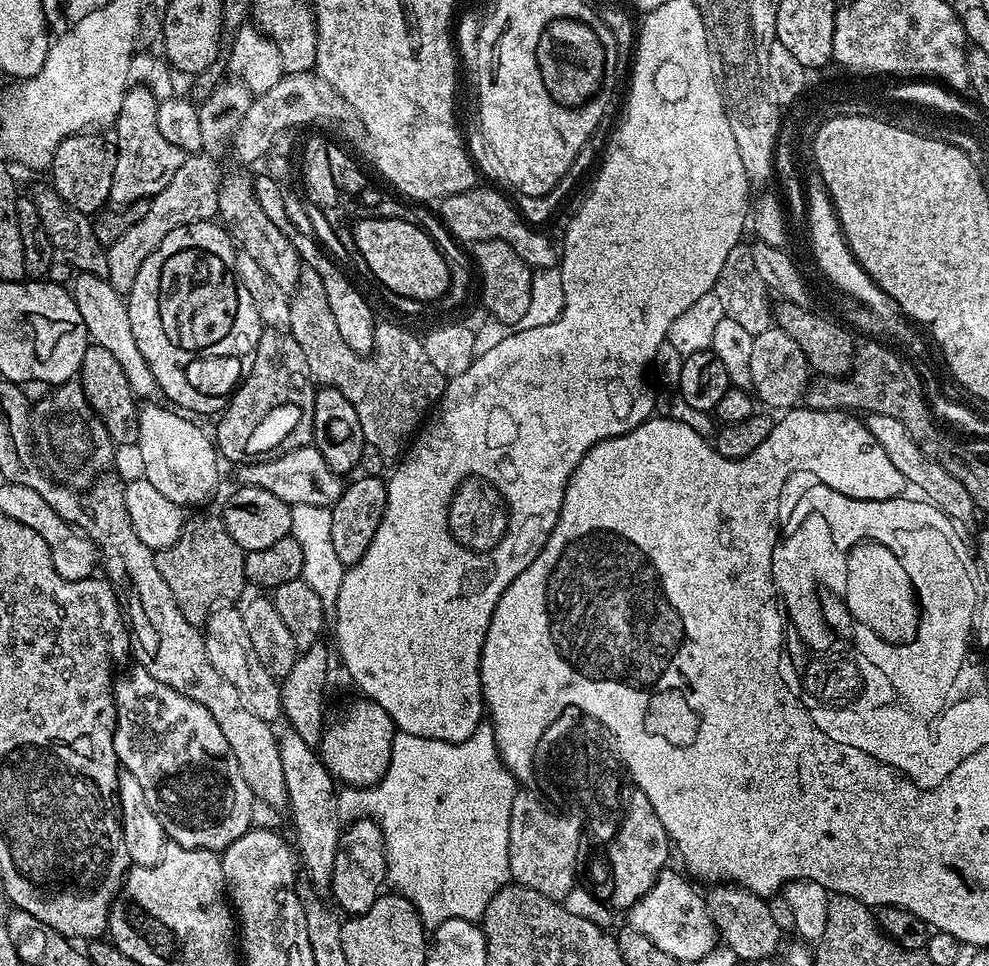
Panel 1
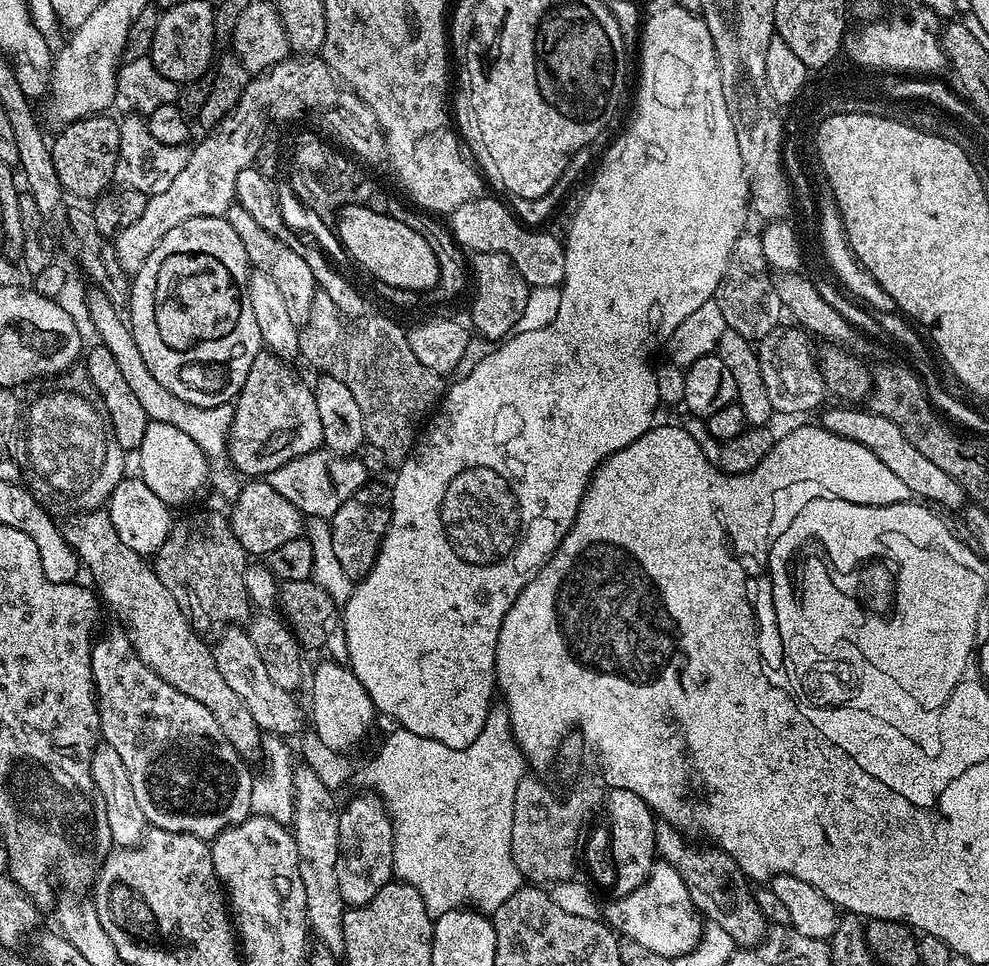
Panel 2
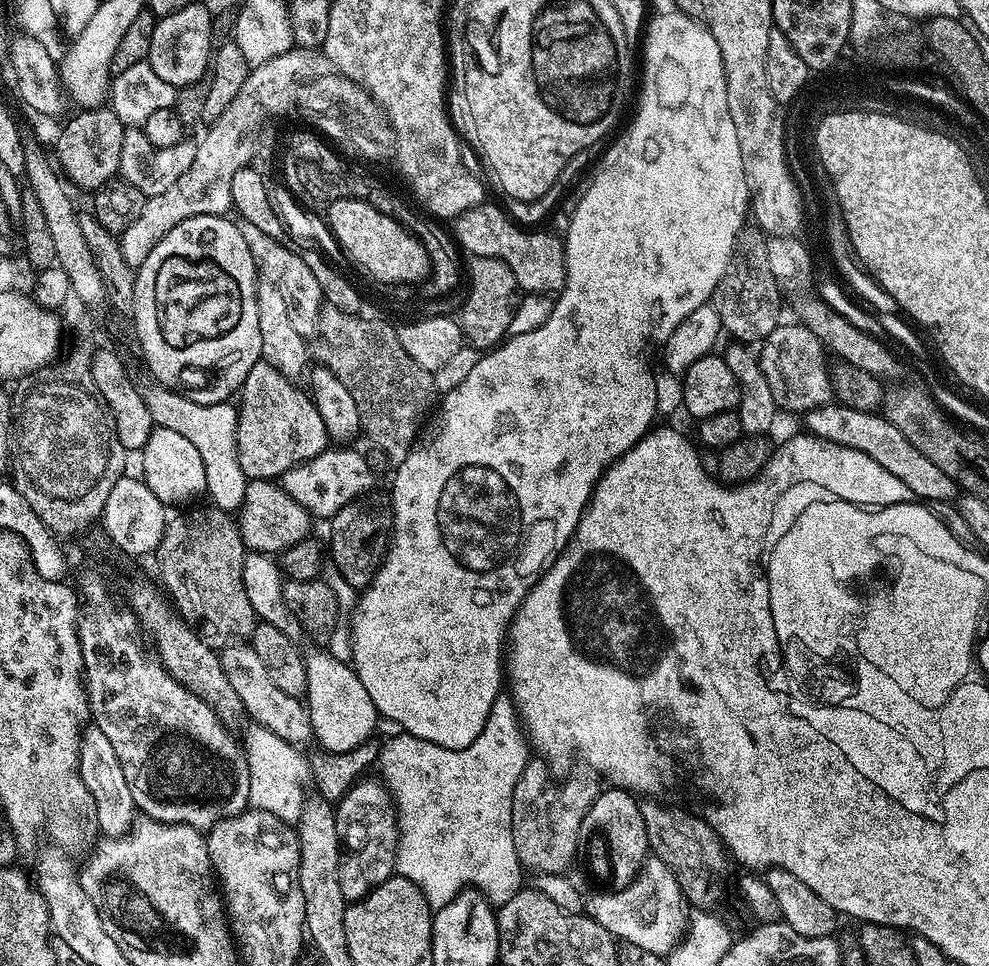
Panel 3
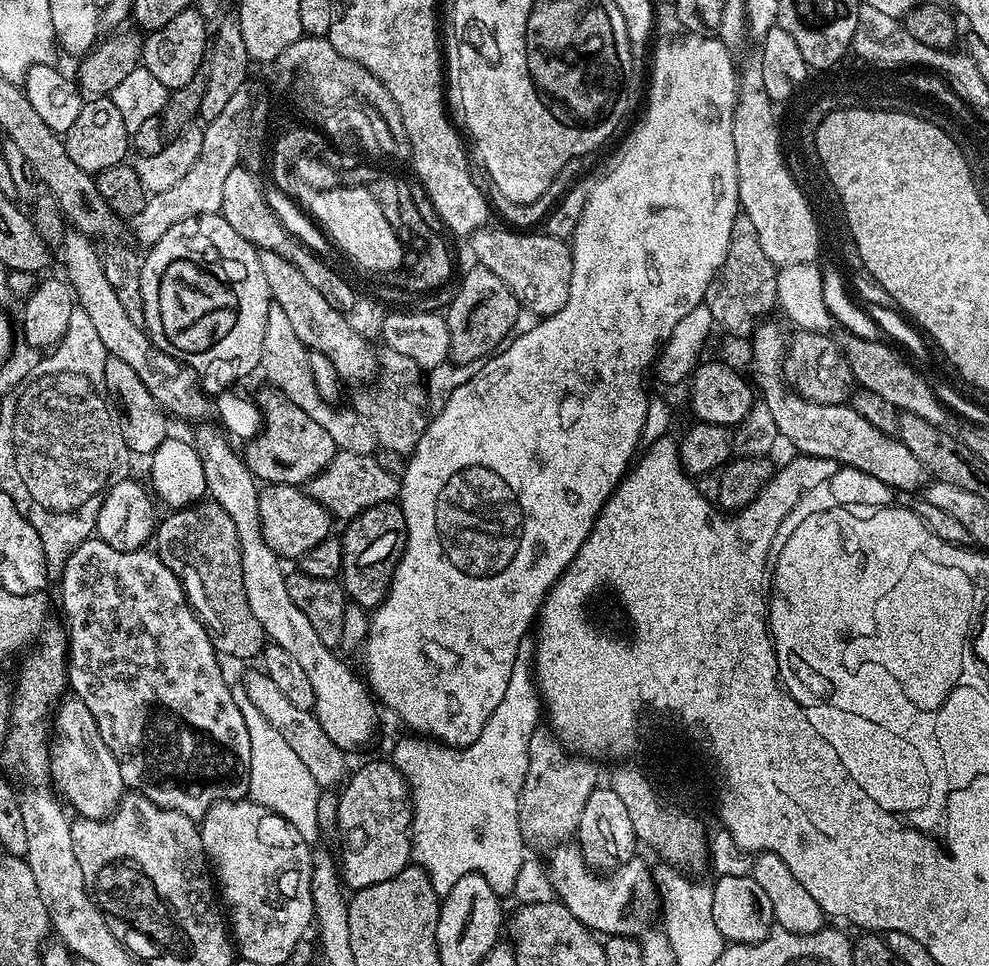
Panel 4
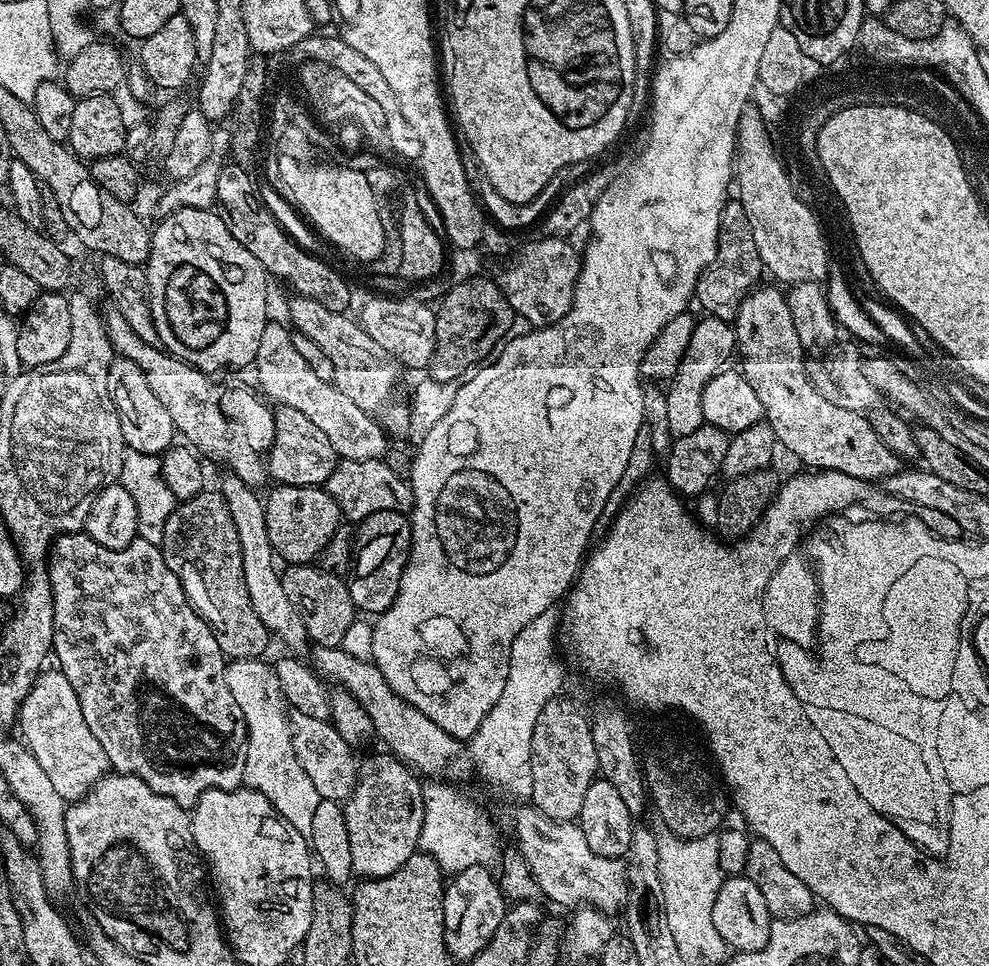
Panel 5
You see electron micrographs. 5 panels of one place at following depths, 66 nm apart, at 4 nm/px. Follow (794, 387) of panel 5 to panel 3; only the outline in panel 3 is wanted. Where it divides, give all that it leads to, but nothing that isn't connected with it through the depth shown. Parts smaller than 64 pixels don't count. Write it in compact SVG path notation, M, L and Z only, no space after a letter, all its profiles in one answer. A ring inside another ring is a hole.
M833 402L825 404L823 408L813 408L803 420L808 427L805 429L811 435L819 440L829 440L838 446L866 454L873 465L876 463L882 471L889 472L902 487L909 488L916 495L913 497L921 501L948 499L951 501L957 495L958 489L953 480L942 474L942 470L938 470L938 466L930 462L930 458L926 458L926 454L922 454L922 450L918 450L917 446L910 446L902 430L898 430L898 426L894 426L882 414L845 408L843 404Z

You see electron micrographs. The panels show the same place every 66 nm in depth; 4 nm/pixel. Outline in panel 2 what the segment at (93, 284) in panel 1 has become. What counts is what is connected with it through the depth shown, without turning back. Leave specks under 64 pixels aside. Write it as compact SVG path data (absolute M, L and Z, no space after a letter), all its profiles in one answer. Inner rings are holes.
M99 290L92 291L88 298L88 314L90 320L100 336L101 345L113 354L117 359L118 366L121 368L121 375L129 384L130 390L137 395L138 402L145 410L149 421L170 424L178 430L182 430L188 435L207 457L209 463L216 464L227 459L228 453L228 434L233 422L235 407L232 404L219 404L214 407L193 406L178 398L176 394L171 394L150 370L146 369L146 362L142 359L142 354L138 351L137 343L134 342L132 329L127 324L125 317L113 307L109 298L104 292Z

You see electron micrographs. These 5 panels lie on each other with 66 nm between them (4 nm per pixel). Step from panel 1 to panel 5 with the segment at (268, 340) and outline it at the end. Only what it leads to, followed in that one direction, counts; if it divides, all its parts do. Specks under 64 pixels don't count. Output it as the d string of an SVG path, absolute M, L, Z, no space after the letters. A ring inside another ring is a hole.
M285 404L279 405L273 411L274 442L268 447L266 453L266 472L269 477L276 479L277 485L290 486L327 485L330 474L336 469L338 457L334 446L330 446L330 438L326 438L317 426L299 410L294 410Z

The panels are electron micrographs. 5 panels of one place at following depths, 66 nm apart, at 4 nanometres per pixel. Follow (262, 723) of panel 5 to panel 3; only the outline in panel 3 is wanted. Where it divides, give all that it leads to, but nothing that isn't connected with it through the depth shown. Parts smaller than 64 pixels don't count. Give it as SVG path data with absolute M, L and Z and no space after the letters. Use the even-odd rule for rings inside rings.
M255 722L242 735L244 753L248 756L250 770L249 805L257 812L274 814L284 824L299 825L306 807L304 787L310 784L309 761L303 756L301 749L295 744L287 744L274 730L266 730L266 726Z

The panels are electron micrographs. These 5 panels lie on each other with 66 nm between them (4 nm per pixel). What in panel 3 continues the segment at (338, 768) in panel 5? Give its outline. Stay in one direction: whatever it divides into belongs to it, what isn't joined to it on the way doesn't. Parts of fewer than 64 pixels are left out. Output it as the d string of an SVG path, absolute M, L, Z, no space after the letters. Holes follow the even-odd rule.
M237 642L219 653L222 662L222 670L226 670L226 678L230 678L230 686L234 686L234 694L242 702L244 712L252 715L251 719L257 724L266 726L266 730L274 730L278 738L282 738L287 744L305 746L313 743L313 732L310 714L305 701L299 696L285 694L274 686L270 673L266 666L258 659L258 654L247 643Z

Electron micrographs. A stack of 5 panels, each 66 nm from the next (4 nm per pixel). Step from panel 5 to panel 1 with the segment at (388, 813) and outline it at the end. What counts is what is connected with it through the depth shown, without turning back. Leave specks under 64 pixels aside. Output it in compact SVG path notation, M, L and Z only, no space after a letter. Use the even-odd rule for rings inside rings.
M367 818L351 821L341 831L340 841L336 847L334 874L330 889L330 895L336 899L335 907L348 916L357 916L370 910L370 906L374 906L374 902L382 895L383 888L380 887L385 887L387 878L388 867L382 830L373 820Z

